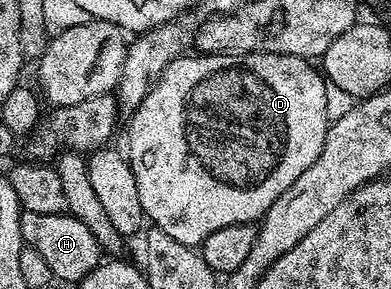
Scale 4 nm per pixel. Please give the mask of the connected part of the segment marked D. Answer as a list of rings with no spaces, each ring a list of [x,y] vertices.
[[[192,53],[190,56],[178,58],[170,62],[165,72],[155,81],[155,86],[141,100],[135,113],[130,115],[131,127],[127,130],[127,150],[125,157],[131,163],[131,171],[137,180],[137,196],[141,196],[141,208],[146,221],[152,227],[161,229],[168,236],[173,236],[178,243],[194,248],[202,247],[204,240],[217,228],[229,228],[229,224],[241,224],[242,222],[258,223],[267,209],[321,156],[321,148],[325,144],[329,117],[327,118],[327,90],[328,83],[324,75],[318,69],[315,70],[310,61],[297,56],[285,56],[284,54],[201,54]]]

